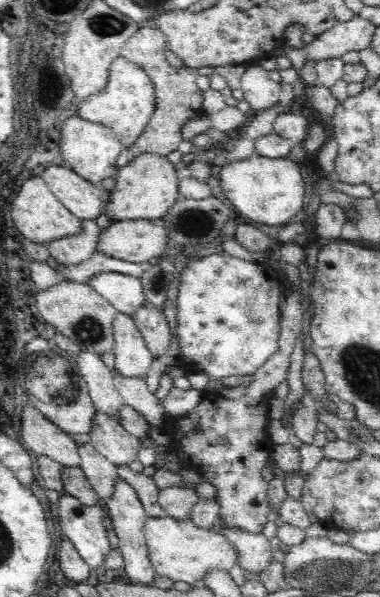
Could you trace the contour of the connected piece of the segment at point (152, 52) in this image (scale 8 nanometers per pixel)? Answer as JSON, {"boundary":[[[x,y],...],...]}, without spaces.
{"boundary":[[[151,25],[140,26],[132,38],[129,38],[128,42],[122,46],[121,57],[137,64],[152,80],[156,89],[156,110],[150,116],[150,122],[148,122],[146,130],[138,137],[136,144],[123,147],[117,160],[118,168],[126,166],[134,158],[144,153],[167,155],[178,150],[178,146],[183,140],[181,130],[186,122],[205,114],[202,109],[204,92],[196,83],[199,77],[198,69],[185,65],[182,68],[172,68],[164,55],[167,45],[165,34],[157,26]]]}

